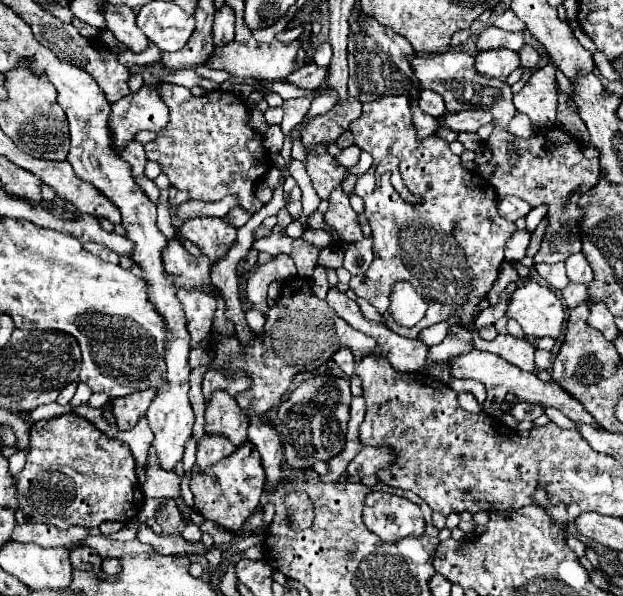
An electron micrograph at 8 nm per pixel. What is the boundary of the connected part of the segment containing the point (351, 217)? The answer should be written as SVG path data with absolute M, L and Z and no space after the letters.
M336 188L330 198L328 198L328 212L324 214L324 224L330 226L340 244L354 244L358 240L362 240L362 230L358 224L358 216L356 212L350 208L348 202L348 194L342 188Z

